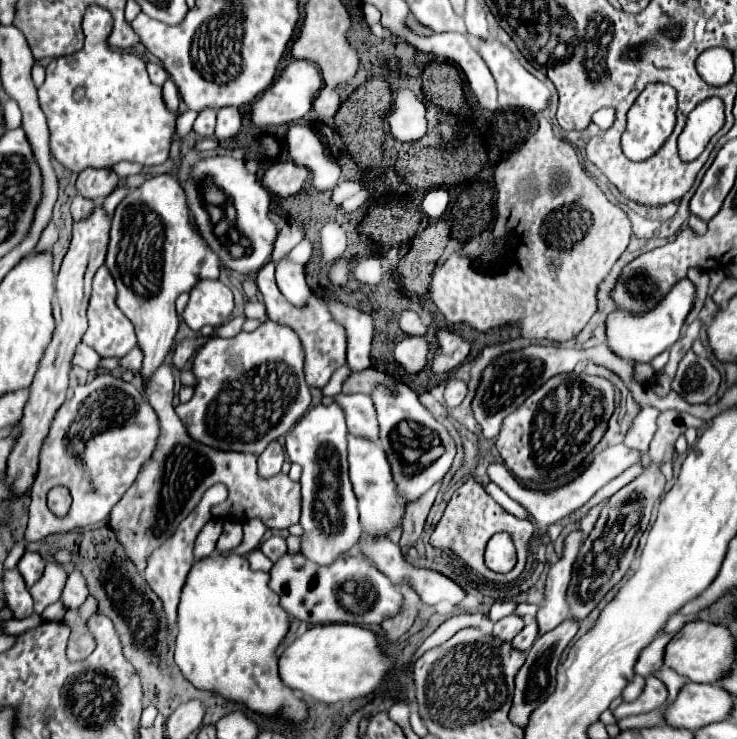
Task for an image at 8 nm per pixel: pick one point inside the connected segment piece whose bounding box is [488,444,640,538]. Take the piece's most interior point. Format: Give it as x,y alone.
547,506

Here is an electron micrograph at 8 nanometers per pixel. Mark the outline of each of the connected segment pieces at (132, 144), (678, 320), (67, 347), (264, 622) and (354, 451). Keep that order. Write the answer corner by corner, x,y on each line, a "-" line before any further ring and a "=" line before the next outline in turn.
90,6
82,20
86,44
80,52
64,58
54,58
46,66
46,80
38,88
40,106
48,118
50,128
50,150
52,156
72,172
82,172
84,168
112,168
120,160
138,162
142,166
162,164
170,154
170,142
176,128
176,112
168,112
162,86
150,82
146,72
146,62
130,52
112,50
108,46
108,36
112,32
112,16
106,8
=
684,278
678,284
674,284
674,288
668,292
668,296
664,296
664,300
660,300
660,304
656,304
656,308
652,308
652,312
642,312
640,316
636,316
632,312
624,312
622,308
612,310
606,318
606,330
604,330
608,348
626,362
634,362
634,364
650,362
654,356
668,350
682,336
684,320
686,320
688,312
692,310
694,294
696,294
694,284
688,278
=
100,204
94,206
94,210
90,212
88,218
78,220
74,224
74,232
72,232
72,242
70,248
64,256
62,268
58,272
56,278
56,298
58,304
62,308
62,322
56,326
52,342
48,344
38,372
34,376
34,382
30,386
30,400
24,408
24,416
22,416
22,436
18,438
10,458
8,458
8,472
6,472
6,486
10,486
14,490
14,496
24,496
26,490
30,490
36,472
38,472
38,456
40,456
40,448
44,438
48,436
48,428
52,424
52,416
56,416
58,408
64,404
66,400
66,388
68,388
68,372
72,368
72,356
76,350
76,344
82,342
82,336
86,332
86,308
88,308
88,300
90,300
90,290
92,290
92,278
96,274
96,270
104,264
106,260
106,248
108,248
108,240
110,240
110,224
112,218
104,212
104,208
=
212,554
196,560
190,568
178,604
178,636
176,636
176,664
196,688
214,690
228,700
244,704
248,710
260,714
280,714
294,720
308,716
306,702
298,692
280,682
276,668
276,650
288,632
290,618
278,602
278,596
268,588
268,572
252,572
246,556
=
348,436
348,462
350,462
350,480
354,486
354,494
358,498
360,524
368,538
388,536
400,522
406,512
404,494
398,492
396,482
392,480
392,470
388,458
384,456
384,448
370,440
362,440
356,436

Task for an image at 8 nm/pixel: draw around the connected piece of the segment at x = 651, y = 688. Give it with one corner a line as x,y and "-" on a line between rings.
648,676
642,694
632,702
622,702
618,708
614,708
614,718
622,720
624,716
652,712
664,706
666,698
668,698
668,690
664,688
664,682
660,682
656,676

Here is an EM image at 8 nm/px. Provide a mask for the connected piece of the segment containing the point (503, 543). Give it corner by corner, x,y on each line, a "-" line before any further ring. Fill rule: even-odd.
506,532
492,536
486,548
486,566
494,572
510,572
514,564
516,564
516,550
512,538

